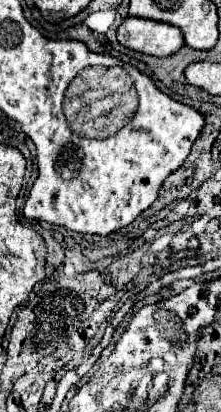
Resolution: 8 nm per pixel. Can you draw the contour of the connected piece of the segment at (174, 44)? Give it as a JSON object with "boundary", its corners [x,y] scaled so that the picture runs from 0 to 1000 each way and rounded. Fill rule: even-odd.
{"boundary":[[[579,41],[525,70],[525,95],[543,109],[633,124],[688,138],[760,138],[833,109],[833,85],[814,70],[688,46]]]}

